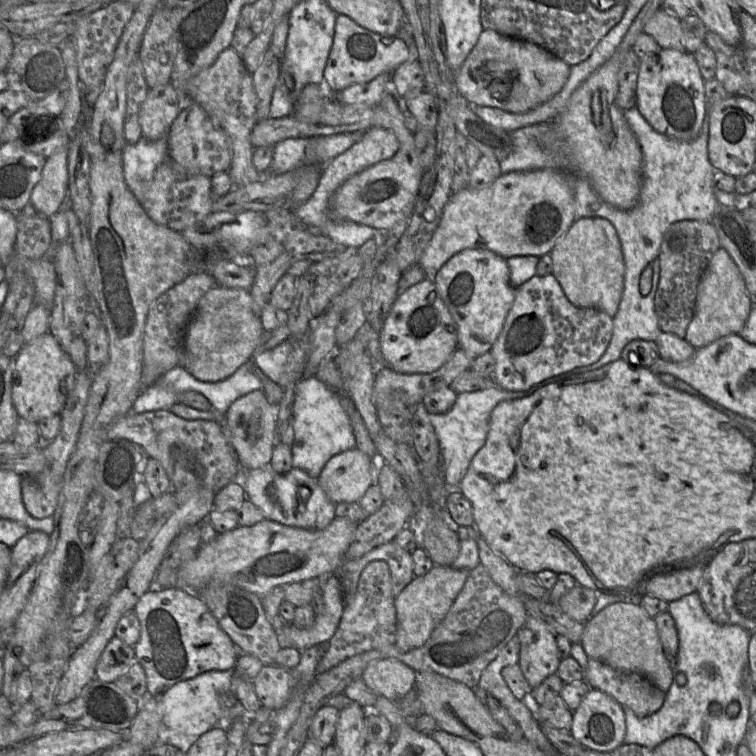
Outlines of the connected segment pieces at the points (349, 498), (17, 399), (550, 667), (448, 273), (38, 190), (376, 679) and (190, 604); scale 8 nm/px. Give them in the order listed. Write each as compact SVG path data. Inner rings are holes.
M355 447L333 456L317 480L333 503L354 503L375 483L376 472L373 460Z
M50 332L25 344L13 362L12 400L18 416L38 423L59 414L74 388L76 373L73 362Z
M527 613L524 625L517 632L520 641L518 665L531 689L557 672L561 659L558 655L556 633L541 619Z
M470 248L452 256L431 278L457 325L458 348L470 358L491 351L515 299L510 270L502 256Z
M69 145L46 159L41 178L32 191L30 204L45 217L57 213L68 201L68 153Z
M381 659L371 661L360 679L377 696L397 703L415 688L416 675L397 659Z
M152 587L138 600L133 612L140 622L140 639L134 649L146 675L147 697L159 698L173 685L205 672L234 669L240 653L197 593L179 587Z

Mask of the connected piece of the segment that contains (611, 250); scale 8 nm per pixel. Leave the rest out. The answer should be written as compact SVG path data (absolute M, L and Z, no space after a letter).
M600 217L576 220L550 252L552 275L566 298L575 306L595 308L613 318L624 288L625 264L618 235L613 225Z

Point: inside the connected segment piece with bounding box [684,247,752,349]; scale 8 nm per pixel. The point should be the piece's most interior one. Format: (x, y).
(723, 305)

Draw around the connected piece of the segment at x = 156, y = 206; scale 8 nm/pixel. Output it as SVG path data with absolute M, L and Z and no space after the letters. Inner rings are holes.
M169 159L157 168L141 201L146 213L154 222L180 233L200 224L212 213L212 203L211 177L189 175Z

